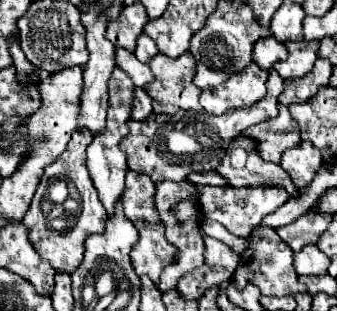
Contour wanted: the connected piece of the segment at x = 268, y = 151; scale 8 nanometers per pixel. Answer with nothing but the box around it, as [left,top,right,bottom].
[242,105,300,163]

